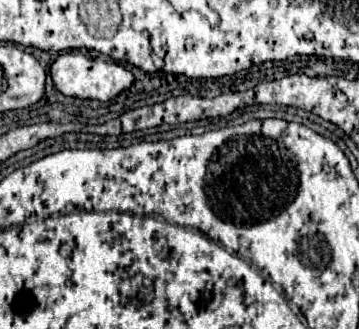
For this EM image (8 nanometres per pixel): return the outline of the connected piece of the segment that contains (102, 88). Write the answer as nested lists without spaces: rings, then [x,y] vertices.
[[[78,50],[60,54],[54,60],[54,64],[50,66],[50,76],[54,80],[56,90],[60,90],[64,96],[72,96],[72,98],[94,98],[94,100],[100,100],[100,102],[106,102],[106,100],[114,98],[122,90],[130,88],[130,84],[134,82],[132,72],[128,72],[124,66],[120,66],[116,62],[106,62],[106,60],[100,60],[100,58],[84,56]]]

